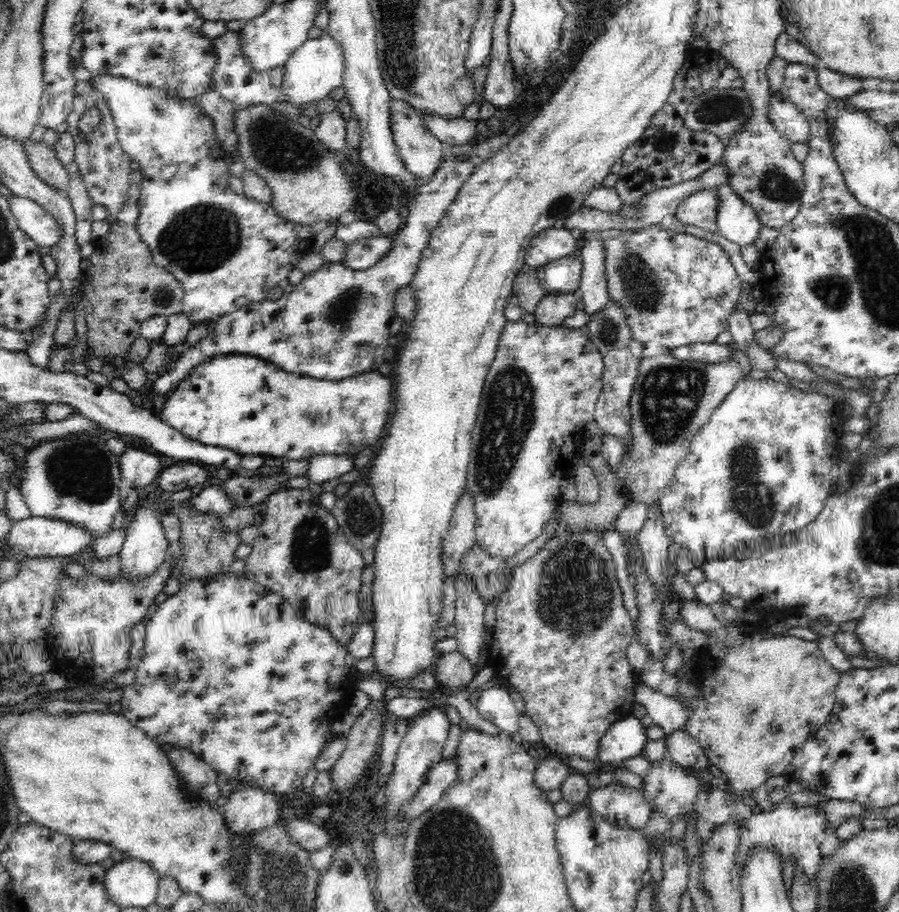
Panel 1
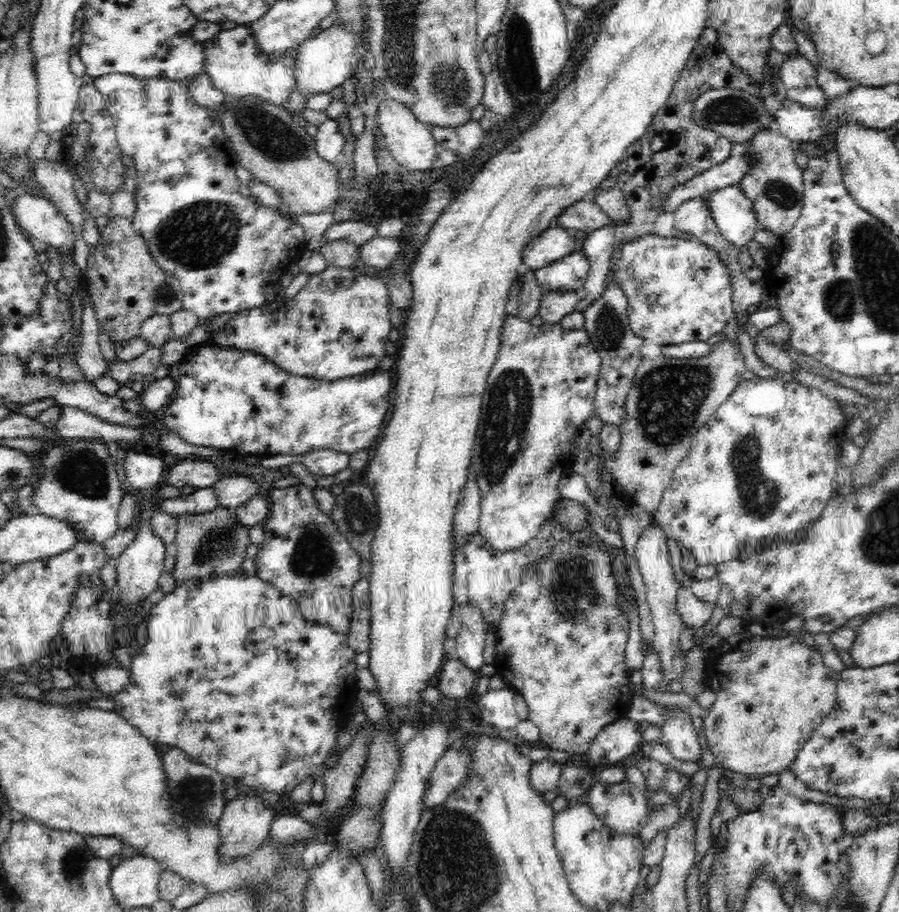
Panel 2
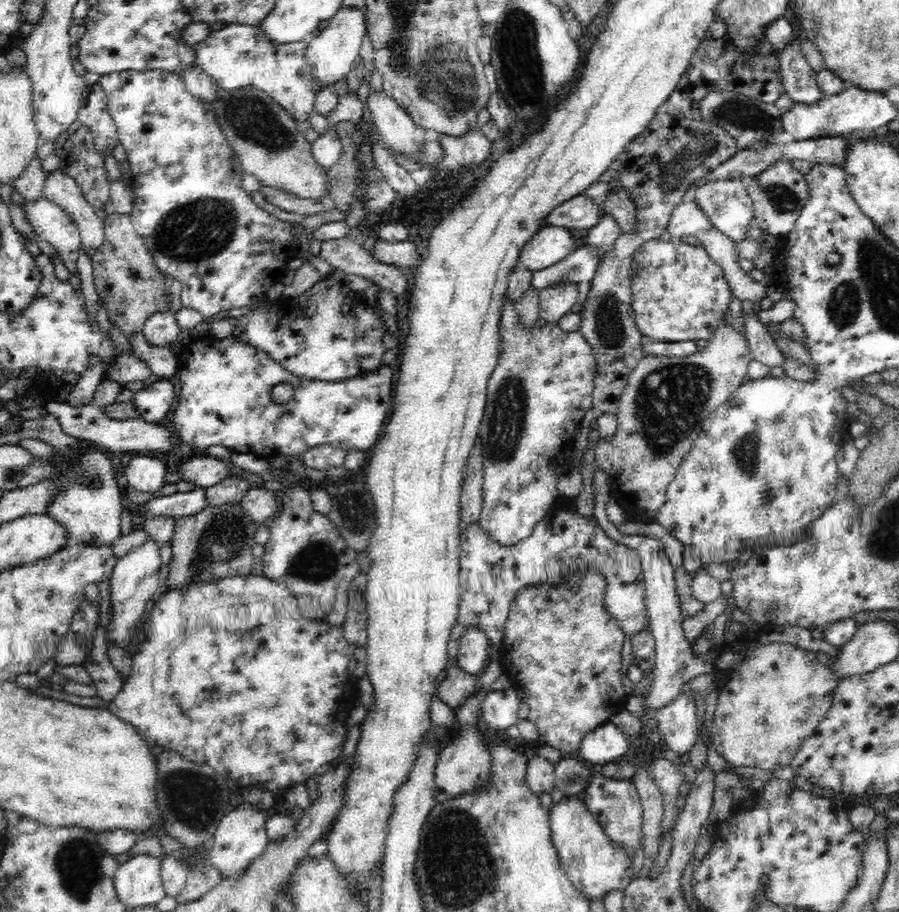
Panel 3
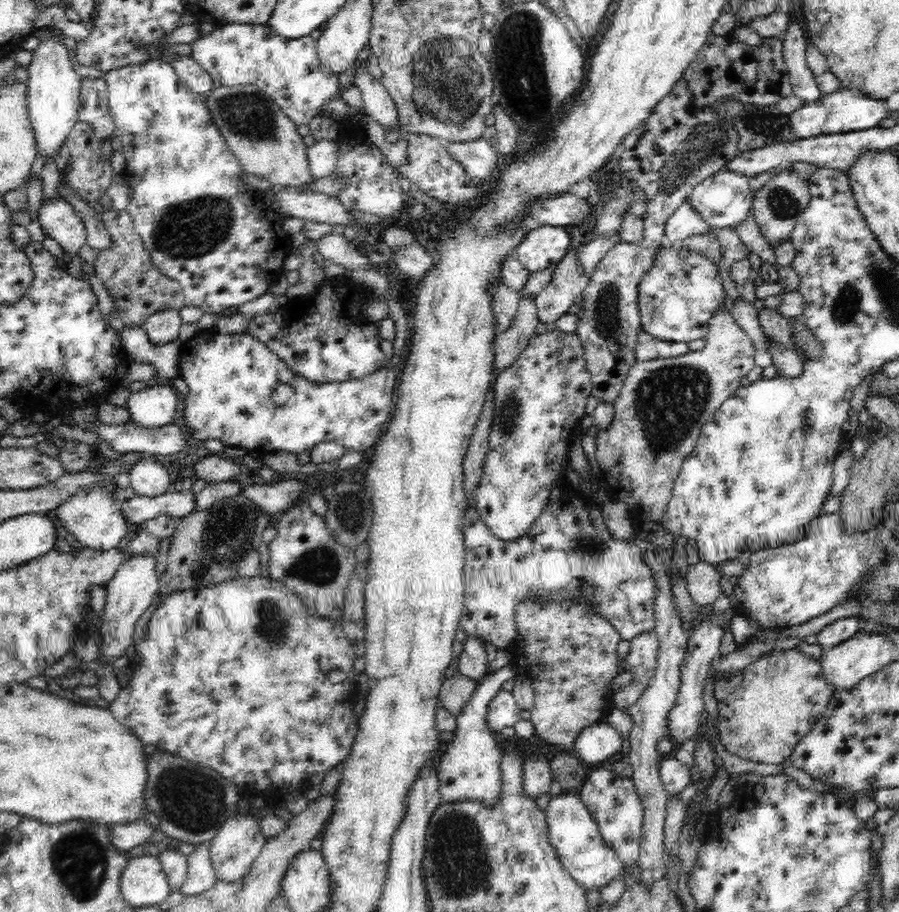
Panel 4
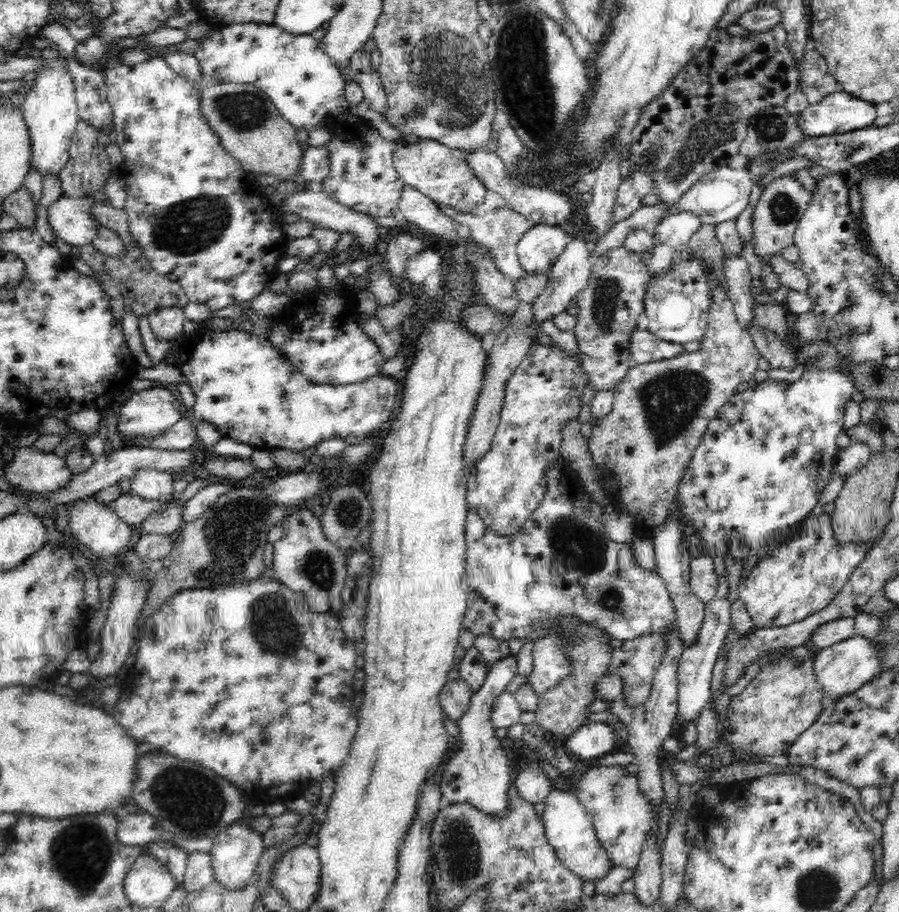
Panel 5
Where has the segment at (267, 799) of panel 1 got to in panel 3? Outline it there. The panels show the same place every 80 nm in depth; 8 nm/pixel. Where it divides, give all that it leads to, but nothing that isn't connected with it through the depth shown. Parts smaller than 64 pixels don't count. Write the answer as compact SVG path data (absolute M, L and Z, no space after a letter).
M244 801L241 805L231 807L222 816L208 847L208 861L218 870L222 879L232 879L240 872L244 872L257 856L264 852L269 843L265 829L268 817L264 813L264 810Z

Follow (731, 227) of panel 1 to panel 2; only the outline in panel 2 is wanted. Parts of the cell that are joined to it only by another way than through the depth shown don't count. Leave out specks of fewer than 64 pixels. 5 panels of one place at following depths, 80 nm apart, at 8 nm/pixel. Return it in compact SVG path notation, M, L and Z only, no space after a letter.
M738 184L710 191L704 197L719 232L727 241L742 248L754 238L757 216L752 201Z

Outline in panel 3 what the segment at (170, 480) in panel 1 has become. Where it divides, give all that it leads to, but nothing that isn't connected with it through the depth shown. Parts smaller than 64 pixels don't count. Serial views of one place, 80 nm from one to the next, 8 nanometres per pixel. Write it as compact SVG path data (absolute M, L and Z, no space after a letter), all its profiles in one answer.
M198 454L198 458L192 458L181 464L178 483L190 481L194 482L196 487L208 488L230 476L229 465L210 454Z

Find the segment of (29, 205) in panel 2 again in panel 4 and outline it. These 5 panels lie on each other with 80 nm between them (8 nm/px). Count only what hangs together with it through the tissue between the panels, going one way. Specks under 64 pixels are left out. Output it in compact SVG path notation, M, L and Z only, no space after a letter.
M58 198L48 200L42 202L37 213L44 232L69 252L71 258L86 244L86 225L72 204Z

